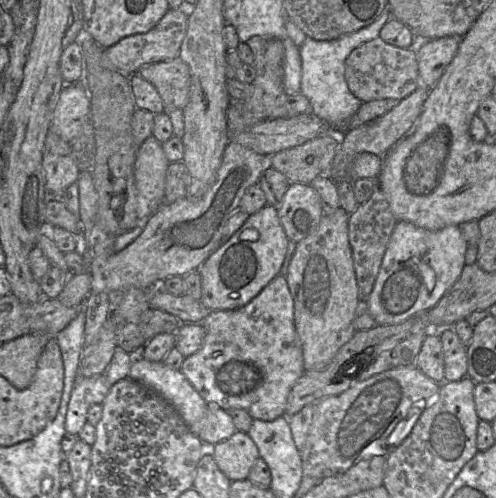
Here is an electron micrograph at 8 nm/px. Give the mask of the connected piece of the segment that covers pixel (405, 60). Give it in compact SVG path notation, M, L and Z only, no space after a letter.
M377 37L355 48L345 61L345 79L349 90L362 103L379 99L403 100L419 86L415 48L400 48Z

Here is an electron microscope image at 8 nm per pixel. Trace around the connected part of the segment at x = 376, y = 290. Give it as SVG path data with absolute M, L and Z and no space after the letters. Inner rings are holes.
M398 221L367 300L377 325L400 324L432 309L460 277L468 243L457 225L432 231Z

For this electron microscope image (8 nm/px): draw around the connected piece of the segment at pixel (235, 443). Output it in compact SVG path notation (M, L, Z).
M241 431L210 447L217 466L231 481L245 480L260 458L255 442Z

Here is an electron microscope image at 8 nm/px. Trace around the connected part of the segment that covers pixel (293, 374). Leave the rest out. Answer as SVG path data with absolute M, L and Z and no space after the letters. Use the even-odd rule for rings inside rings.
M277 275L242 308L211 311L201 324L206 331L203 347L184 359L180 371L205 402L217 404L225 411L243 409L253 419L263 421L285 416L288 395L305 373L303 351L294 322L294 300L286 276Z

